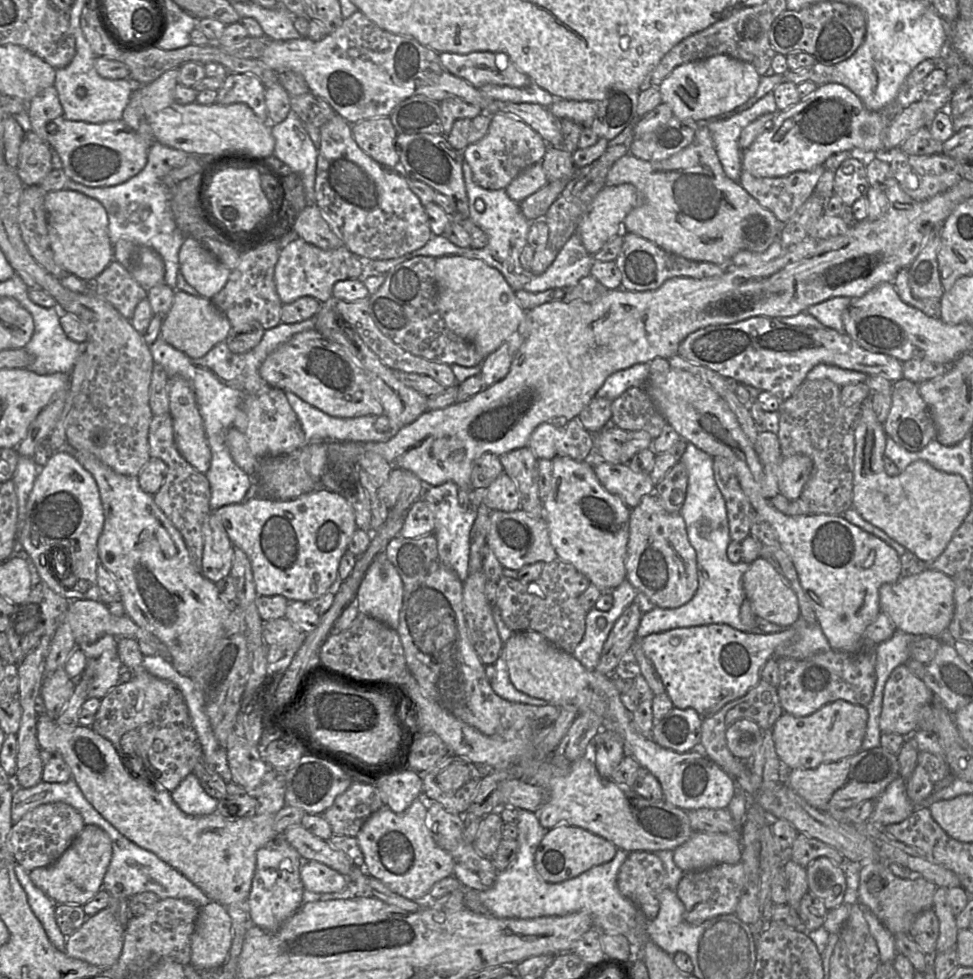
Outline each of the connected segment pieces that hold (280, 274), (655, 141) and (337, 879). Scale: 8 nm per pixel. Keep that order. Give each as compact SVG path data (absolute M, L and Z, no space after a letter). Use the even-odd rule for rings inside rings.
M296 236L282 242L282 248L275 266L274 282L277 294L283 304L294 302L300 297L311 296L321 304L332 297L332 290L338 281L360 279L364 260L353 254L345 245L334 250L322 250Z
M672 116L653 132L633 139L629 153L650 162L665 160L692 143L698 126L692 119Z
M314 860L304 861L300 876L305 891L315 894L338 893L348 886L345 876Z

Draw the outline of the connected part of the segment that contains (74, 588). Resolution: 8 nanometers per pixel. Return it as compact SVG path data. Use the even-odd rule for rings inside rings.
M67 450L54 452L47 463L39 468L34 486L28 497L26 516L22 532L19 533L18 548L25 551L35 565L37 572L51 590L67 600L94 600L100 601L97 586L98 539L104 526L104 511L96 480L78 460ZM46 554L52 557L51 564L45 560ZM46 569L53 570L54 576L45 573Z

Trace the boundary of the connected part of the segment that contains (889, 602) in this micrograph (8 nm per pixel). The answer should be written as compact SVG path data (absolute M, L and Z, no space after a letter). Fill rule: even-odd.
M926 568L917 575L883 584L879 588L880 610L890 618L897 629L905 633L935 637L941 642L952 643L947 629L955 610L954 589L954 581L950 576Z

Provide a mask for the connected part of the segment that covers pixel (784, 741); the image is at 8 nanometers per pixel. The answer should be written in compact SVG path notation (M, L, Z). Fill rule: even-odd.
M844 700L827 703L804 717L783 712L771 728L776 754L785 770L814 769L820 764L850 757L861 750L867 720L865 706Z

